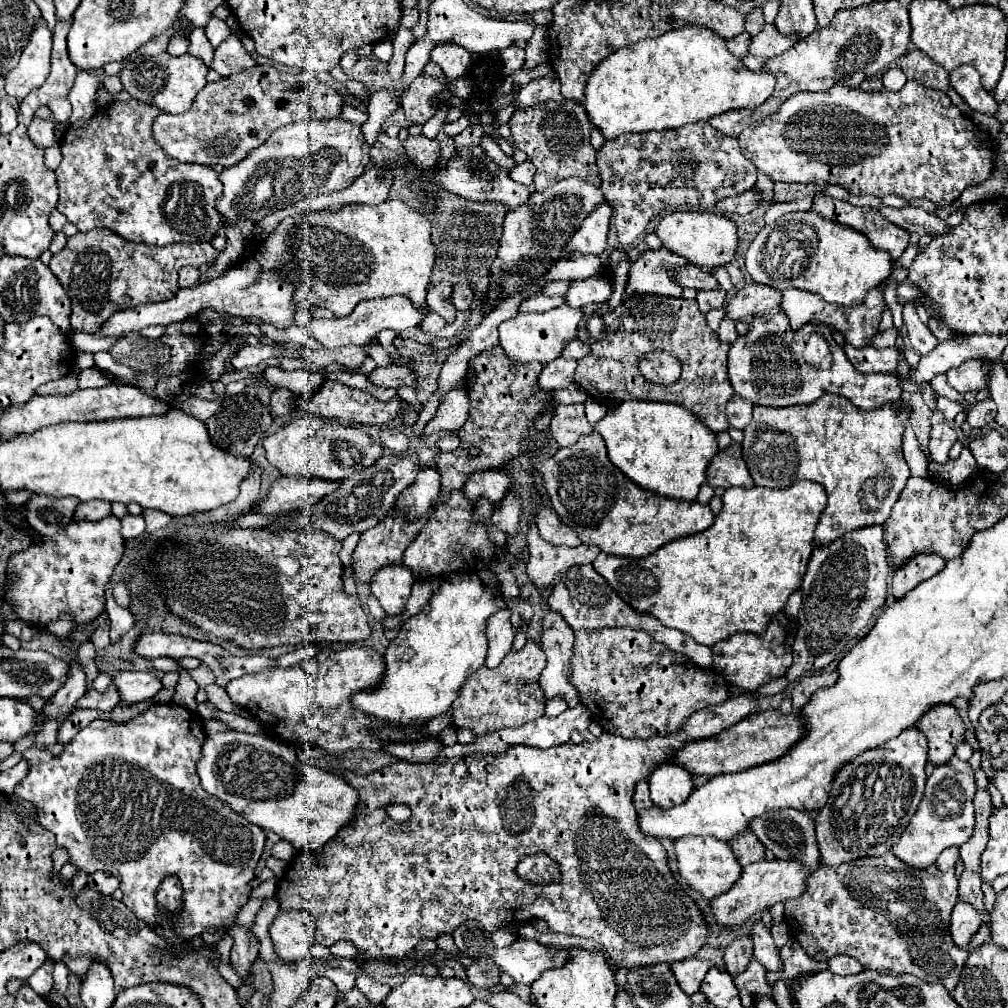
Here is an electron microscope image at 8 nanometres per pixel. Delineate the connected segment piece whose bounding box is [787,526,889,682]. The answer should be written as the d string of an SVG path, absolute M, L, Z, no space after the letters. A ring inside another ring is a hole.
M867 526L853 530L829 546L815 546L809 558L807 574L803 576L803 606L797 622L799 630L793 642L793 666L787 670L787 680L795 682L805 672L823 670L839 658L851 640L859 638L875 610L887 600L887 574L883 528Z

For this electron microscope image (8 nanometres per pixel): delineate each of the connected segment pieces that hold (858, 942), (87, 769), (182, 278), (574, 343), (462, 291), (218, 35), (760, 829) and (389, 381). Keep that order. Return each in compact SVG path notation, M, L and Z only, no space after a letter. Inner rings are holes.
M959 848L945 850L927 870L909 868L901 864L891 852L877 858L861 858L839 868L817 868L807 882L803 896L785 902L785 924L791 936L813 960L829 960L837 954L857 958L869 970L909 972L925 982L941 982L947 992L955 990L963 964L969 956L967 950L957 948L949 936L949 916L957 904L957 878L955 862Z
M157 704L151 706L149 710L145 710L141 716L129 720L127 724L117 724L111 720L95 720L91 724L87 724L85 728L79 730L79 734L73 738L73 742L69 742L63 752L59 756L55 756L51 762L39 764L39 766L31 766L27 776L17 784L15 788L15 796L29 800L37 812L39 812L39 824L55 834L55 844L57 848L65 848L69 854L69 862L75 864L77 870L85 872L85 874L93 874L97 870L109 872L113 874L119 882L121 882L121 890L123 890L123 904L139 918L143 920L149 928L157 928L161 924L161 920L167 920L173 928L173 932L181 938L181 940L193 940L197 936L201 936L203 930L207 928L229 928L235 918L237 912L247 904L249 894L251 894L251 880L255 878L255 866L263 854L263 846L265 846L265 830L259 826L249 824L243 816L239 816L237 812L233 812L229 806L225 806L223 802L219 802L215 796L209 796L201 784L199 784L199 776L195 772L195 764L201 756L201 746L205 742L205 730L203 730L203 720L199 714L183 708L183 706L175 706L175 704ZM169 876L177 876L183 884L183 896L181 896L181 910L177 912L165 912L157 908L157 888L161 884L161 880L169 878Z
M185 266L181 272L179 272L179 286L181 288L187 288L187 286L195 286L197 280L199 280L201 272L193 266Z
M574 339L564 348L561 356L567 359L579 360L590 352L590 347L580 341L579 339Z
M467 282L455 284L455 288L453 288L453 304L455 304L457 310L467 312L471 308L473 298L475 298L475 292L473 292L471 284L467 284Z
M209 16L207 22L209 22L209 24L205 26L205 36L207 36L209 42L217 48L223 40L229 38L231 30L229 30L229 26L227 26L223 20L219 20L219 18L215 18L215 16Z
M785 808L781 812L769 812L769 816L759 816L749 826L755 832L755 836L763 842L763 846L769 848L777 858L785 858L785 860L797 858L803 864L807 864L809 868L819 866L819 850L817 850L817 842L815 842L815 824L813 824L813 818L809 818L807 814Z
M391 364L387 368L377 366L367 376L367 380L373 386L381 386L381 388L399 388L399 386L413 386L413 384L417 384L417 376L407 366L397 366L397 364Z

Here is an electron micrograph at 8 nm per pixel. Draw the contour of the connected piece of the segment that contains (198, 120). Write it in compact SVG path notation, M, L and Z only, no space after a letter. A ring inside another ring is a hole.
M269 64L263 66L253 66L245 72L237 72L233 76L225 76L219 78L217 82L207 84L199 96L193 102L193 108L185 114L161 114L155 120L153 126L153 134L157 138L157 142L165 148L165 152L173 158L177 158L179 162L195 162L195 164L205 164L211 168L229 168L237 162L241 162L253 148L265 144L265 140L269 140L269 136L287 124L293 122L301 122L305 118L319 118L319 120L327 120L327 118L335 118L341 116L341 110L345 106L343 96L335 89L329 86L329 81L334 81L329 73L315 73L309 71L301 71L299 73L281 71Z

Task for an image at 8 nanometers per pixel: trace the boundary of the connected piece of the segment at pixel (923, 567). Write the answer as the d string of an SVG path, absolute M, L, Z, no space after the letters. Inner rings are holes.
M921 552L921 556L913 556L893 574L891 590L897 598L903 598L909 590L919 586L921 582L929 580L931 576L939 574L945 566L945 560L935 552Z

